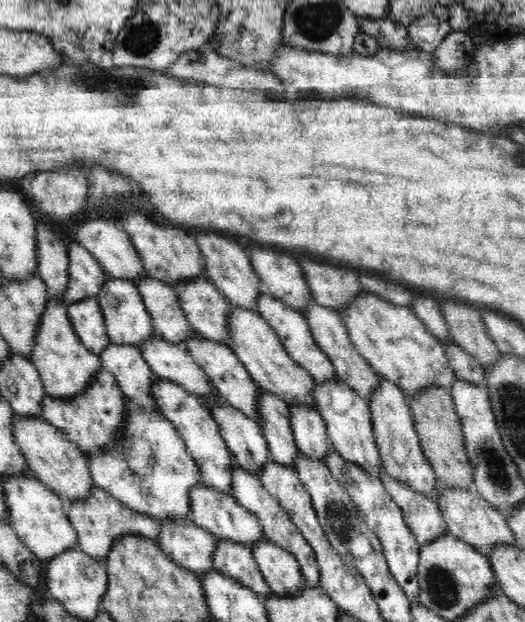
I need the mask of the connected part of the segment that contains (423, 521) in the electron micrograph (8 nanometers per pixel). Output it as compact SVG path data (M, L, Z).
M385 470L381 472L379 478L394 502L401 508L405 522L421 547L448 534L447 524L435 500L415 493L406 484L401 484L386 474Z

